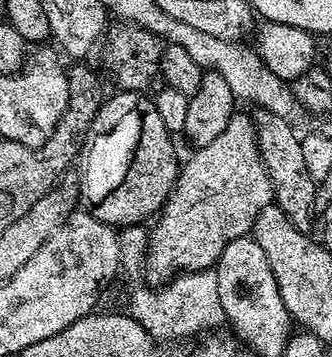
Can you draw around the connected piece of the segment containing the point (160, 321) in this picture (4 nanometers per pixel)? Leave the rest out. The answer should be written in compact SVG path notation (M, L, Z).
M211 269L177 275L154 289L158 290L138 289L130 298L128 313L156 340L188 338L198 333L201 335L221 327L218 325L223 325L225 321L220 303L218 275Z

